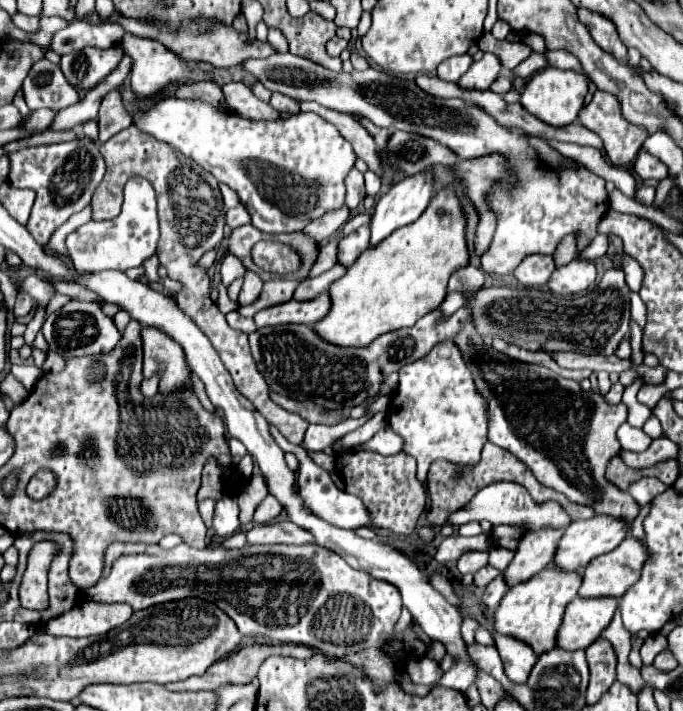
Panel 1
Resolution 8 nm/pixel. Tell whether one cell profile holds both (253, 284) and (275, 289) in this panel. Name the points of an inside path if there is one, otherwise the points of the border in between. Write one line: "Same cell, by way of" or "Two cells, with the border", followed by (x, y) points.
Two cells, with the border (239, 306), (253, 303), (261, 295), (264, 281)

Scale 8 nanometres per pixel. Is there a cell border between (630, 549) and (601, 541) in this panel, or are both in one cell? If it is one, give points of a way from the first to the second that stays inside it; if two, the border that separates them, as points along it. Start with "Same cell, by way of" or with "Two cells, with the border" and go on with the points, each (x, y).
Two cells, with the border (581, 572), (597, 556), (608, 554), (615, 550), (615, 548), (618, 548), (619, 544), (622, 544), (629, 534)

